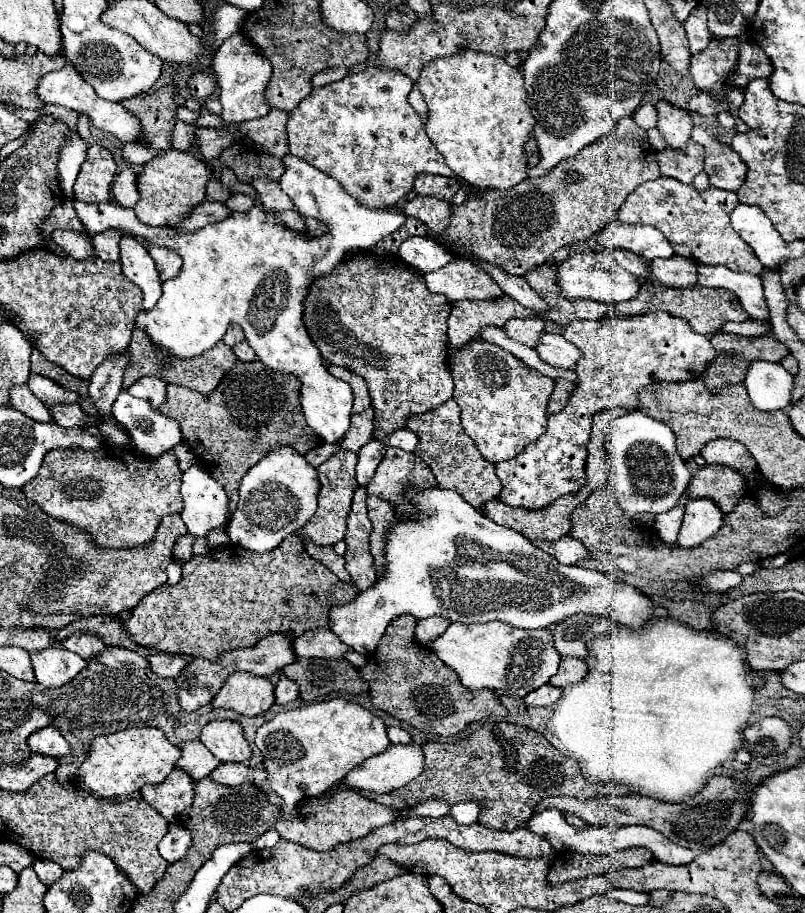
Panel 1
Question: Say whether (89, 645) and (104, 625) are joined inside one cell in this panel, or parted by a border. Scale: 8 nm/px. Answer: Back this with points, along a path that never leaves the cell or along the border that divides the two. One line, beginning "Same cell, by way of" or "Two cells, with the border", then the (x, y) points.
Two cells, with the border (60, 645), (73, 632), (85, 631), (96, 632), (96, 635), (99, 635), (100, 639), (103, 639), (108, 647)

